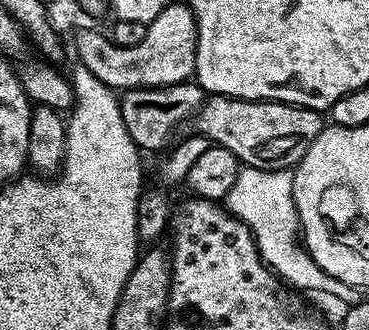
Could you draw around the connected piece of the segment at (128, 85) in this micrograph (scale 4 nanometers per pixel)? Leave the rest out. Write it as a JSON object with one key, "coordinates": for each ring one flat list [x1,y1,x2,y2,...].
{"coordinates":[[80,31,76,35,76,59,98,81,121,92,133,91,136,87,169,87,186,83,196,70,196,31,151,31,133,47,120,47,107,34,100,31]]}

